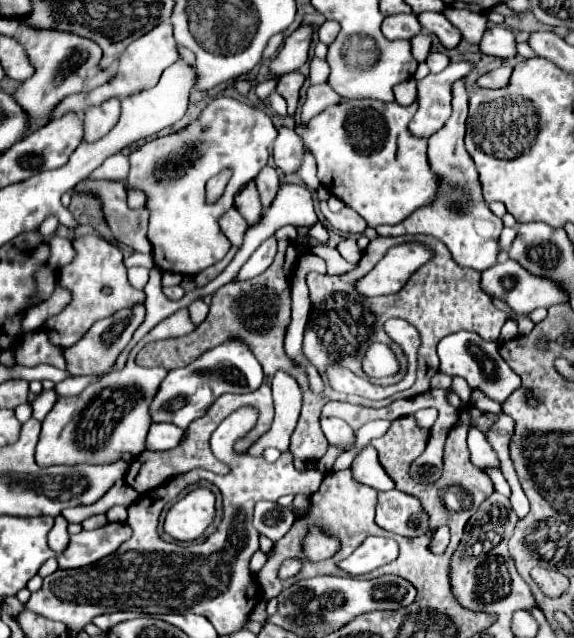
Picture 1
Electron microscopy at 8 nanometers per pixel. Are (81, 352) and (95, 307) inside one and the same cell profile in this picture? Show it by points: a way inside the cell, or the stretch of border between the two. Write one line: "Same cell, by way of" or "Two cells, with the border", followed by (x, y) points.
Two cells, with the border (64, 349), (76, 344), (91, 329), (91, 326), (99, 320), (115, 315), (124, 309), (134, 308), (136, 305), (144, 305)

